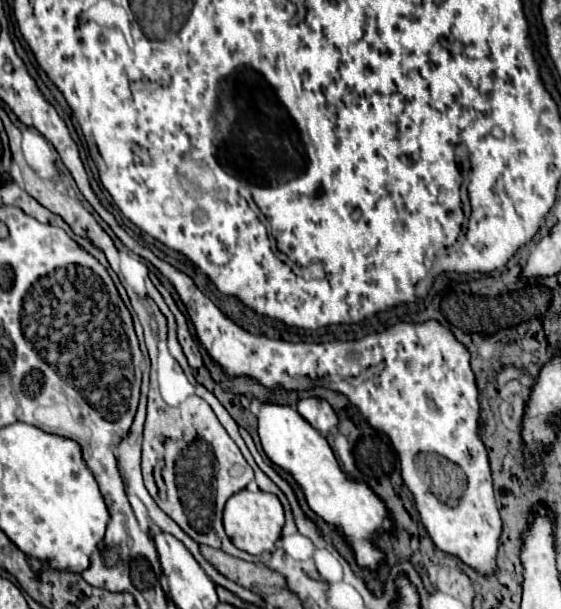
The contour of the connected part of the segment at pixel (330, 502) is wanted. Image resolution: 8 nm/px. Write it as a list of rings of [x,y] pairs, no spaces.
[[[261,402],[257,422],[259,438],[269,460],[281,468],[287,468],[303,488],[309,508],[325,522],[335,524],[347,536],[349,544],[355,550],[357,562],[367,568],[377,568],[383,560],[383,554],[373,546],[373,538],[381,530],[389,530],[393,526],[383,500],[379,500],[363,482],[349,480],[343,474],[325,436],[319,434],[295,408]]]

